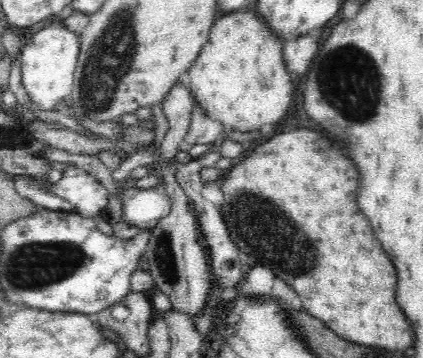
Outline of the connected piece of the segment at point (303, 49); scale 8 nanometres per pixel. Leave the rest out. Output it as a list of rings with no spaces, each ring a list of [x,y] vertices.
[[[314,33],[306,34],[296,39],[292,38],[283,45],[284,66],[288,74],[294,77],[294,72],[304,74],[314,60],[316,42],[312,40]]]

